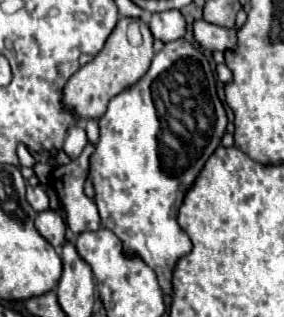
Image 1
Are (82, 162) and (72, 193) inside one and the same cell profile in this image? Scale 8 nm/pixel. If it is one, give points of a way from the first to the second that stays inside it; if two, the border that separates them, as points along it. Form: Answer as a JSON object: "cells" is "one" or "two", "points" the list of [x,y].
{"cells":"one","points":[[72,175]]}

